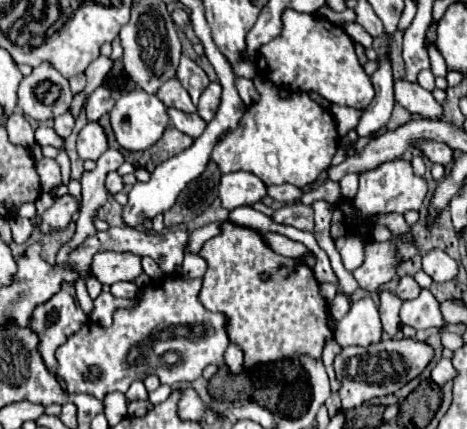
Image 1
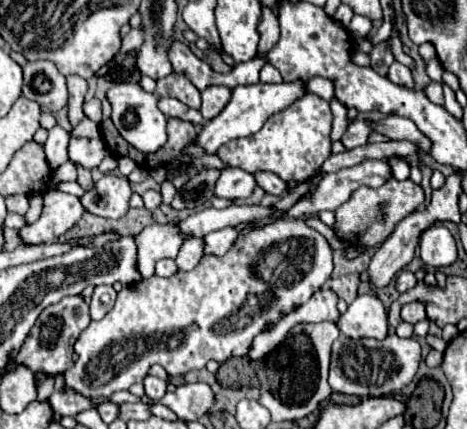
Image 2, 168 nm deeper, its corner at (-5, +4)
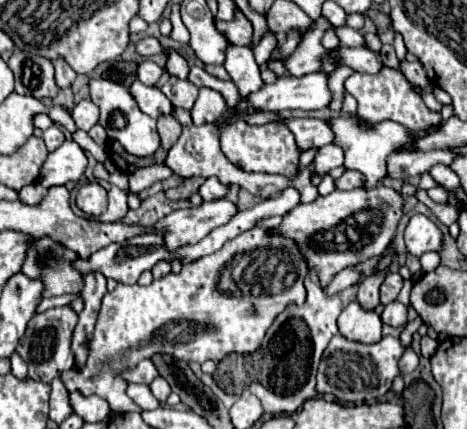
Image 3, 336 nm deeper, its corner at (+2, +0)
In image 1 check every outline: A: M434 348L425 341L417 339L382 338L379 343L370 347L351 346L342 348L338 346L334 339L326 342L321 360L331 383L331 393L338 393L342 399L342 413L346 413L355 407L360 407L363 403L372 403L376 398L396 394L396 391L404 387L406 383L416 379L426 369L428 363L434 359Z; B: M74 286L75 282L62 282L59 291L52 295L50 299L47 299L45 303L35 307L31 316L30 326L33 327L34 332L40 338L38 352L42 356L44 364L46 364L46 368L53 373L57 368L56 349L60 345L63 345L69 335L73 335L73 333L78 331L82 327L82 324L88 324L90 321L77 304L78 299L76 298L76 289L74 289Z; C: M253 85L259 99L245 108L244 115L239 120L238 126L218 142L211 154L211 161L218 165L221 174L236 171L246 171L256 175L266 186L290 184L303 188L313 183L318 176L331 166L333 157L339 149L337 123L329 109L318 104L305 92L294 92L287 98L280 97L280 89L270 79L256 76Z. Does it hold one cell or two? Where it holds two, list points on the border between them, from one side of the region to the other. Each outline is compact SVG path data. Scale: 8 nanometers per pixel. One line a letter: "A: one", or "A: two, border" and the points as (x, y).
A: two, border (343, 348), (332, 361), (335, 376), (340, 383), (338, 392)
B: one
C: one

